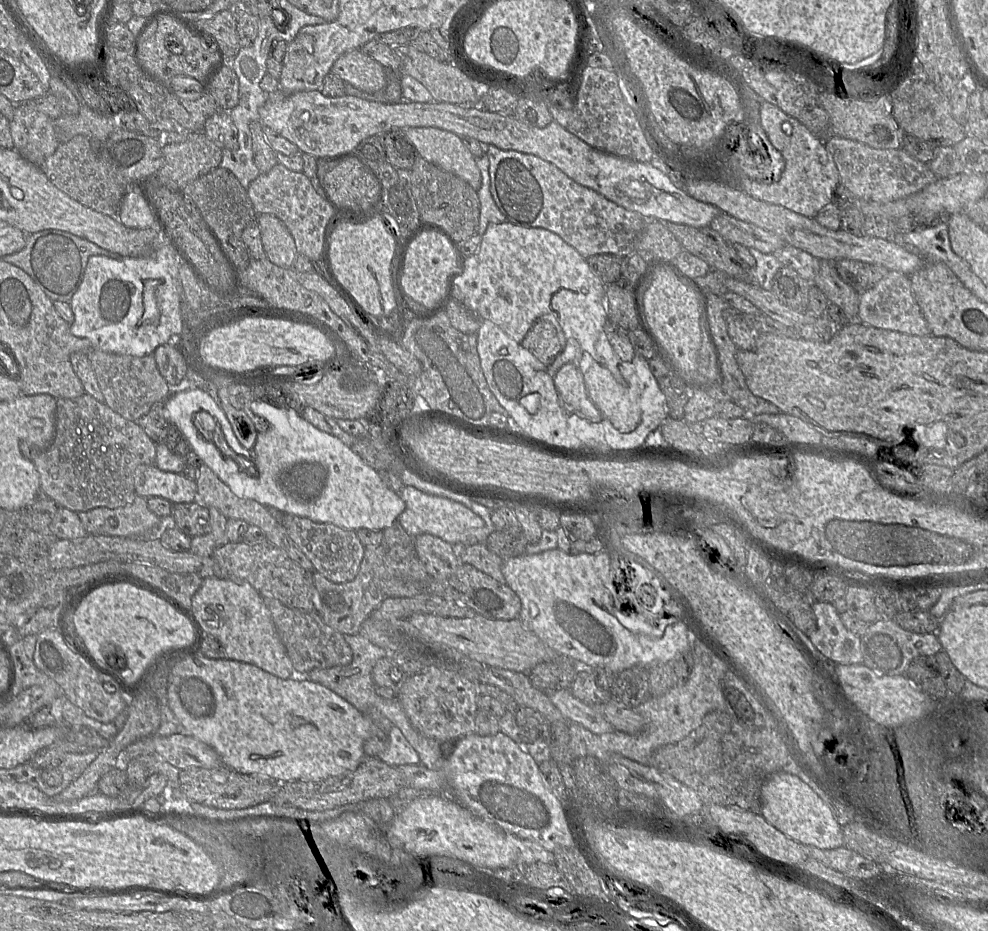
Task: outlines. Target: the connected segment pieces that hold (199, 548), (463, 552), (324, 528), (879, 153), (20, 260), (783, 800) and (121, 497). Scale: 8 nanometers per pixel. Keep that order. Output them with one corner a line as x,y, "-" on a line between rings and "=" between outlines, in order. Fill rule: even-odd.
210,507
210,532
191,539
190,552
200,556
212,556
213,552
220,546
228,543
226,535
226,524
228,519
216,508
=
485,543
454,544
453,546
459,546
458,558
460,563
471,564
500,583
506,584
506,579
502,573
503,559
490,551
=
285,514
282,525
298,548
311,561
315,571
326,579
333,583
346,583
356,577
365,552
365,546
360,542
356,531
343,529
330,523
314,522
293,514
=
831,135
824,140
842,183
856,201
895,201
910,196
937,180
928,164
910,156
903,149
875,149
864,143
=
42,230
27,234
24,248
2,259
26,272
52,301
70,302
82,282
88,259
95,255
116,260
123,259
117,253
107,251
86,239
60,230
=
776,771
760,787
760,813
764,819
792,840
819,849
843,846
843,830
833,811
799,777
=
84,393
74,399
57,399
54,439
44,451
31,449
29,460
39,473
42,494
53,499
59,506
82,512
98,507
117,509
132,503
136,497
135,469
139,465
155,465
155,459
156,444
136,422
125,419
105,403

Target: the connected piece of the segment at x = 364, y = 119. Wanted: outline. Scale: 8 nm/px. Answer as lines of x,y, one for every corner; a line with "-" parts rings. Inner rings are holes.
280,90
268,93
267,100
259,109
259,116
262,126
268,126
277,131
284,138
295,144
301,153
308,153
315,156
316,159
334,157
344,153
354,153
353,151
364,139
374,135
385,134
392,129
436,127
453,132
460,137
474,138
482,144
492,144
503,150
515,150
538,156
554,164
578,184
596,191
627,210
640,213
646,220
670,221
701,228
709,226
716,216
723,213
718,207
698,201
682,189
677,188
671,182
668,175
654,167
650,162
640,162
600,151
570,133
555,120
546,127
539,128
523,123
513,115
491,112
479,105
458,105
436,101
421,103
405,100
397,103
380,103
349,95
328,97
318,90
293,94
285,94

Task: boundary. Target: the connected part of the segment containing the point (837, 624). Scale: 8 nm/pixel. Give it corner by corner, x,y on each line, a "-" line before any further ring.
814,601
816,630
809,636
814,646
834,664
863,664
861,638
843,624
833,603

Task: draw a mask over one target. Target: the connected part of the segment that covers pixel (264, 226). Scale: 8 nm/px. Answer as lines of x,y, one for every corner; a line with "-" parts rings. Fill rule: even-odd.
259,214
256,220
268,260
283,269
291,268
297,257
297,249
286,225
272,214

